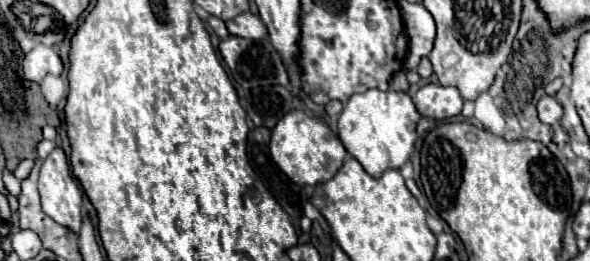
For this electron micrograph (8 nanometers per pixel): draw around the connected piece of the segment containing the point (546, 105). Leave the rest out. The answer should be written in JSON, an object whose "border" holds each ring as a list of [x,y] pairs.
{"border":[[[543,96],[537,104],[537,112],[539,112],[539,120],[545,124],[557,124],[561,120],[563,108],[561,104],[553,98],[553,96]]]}

